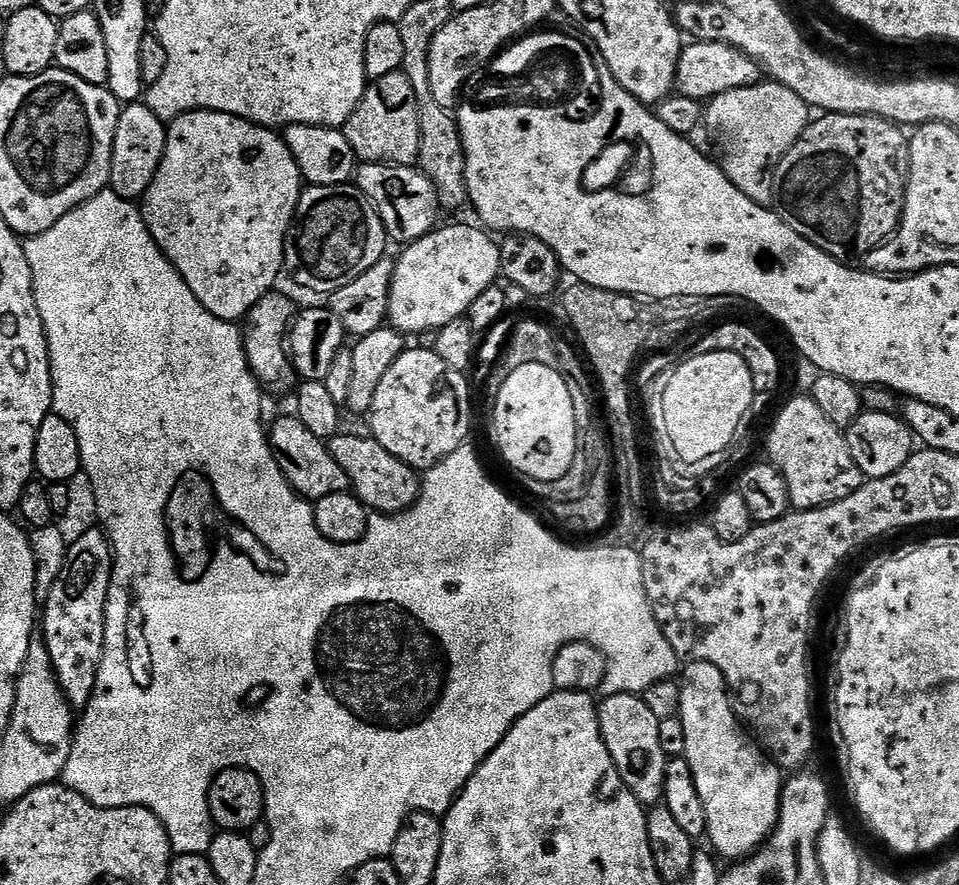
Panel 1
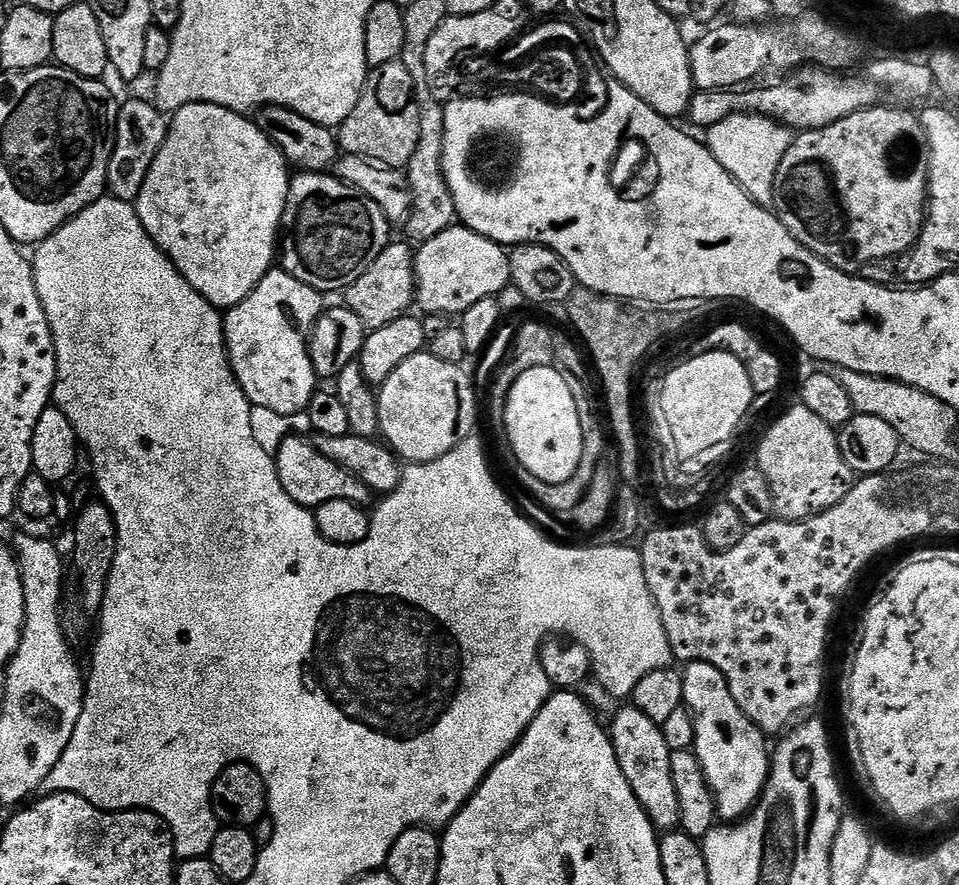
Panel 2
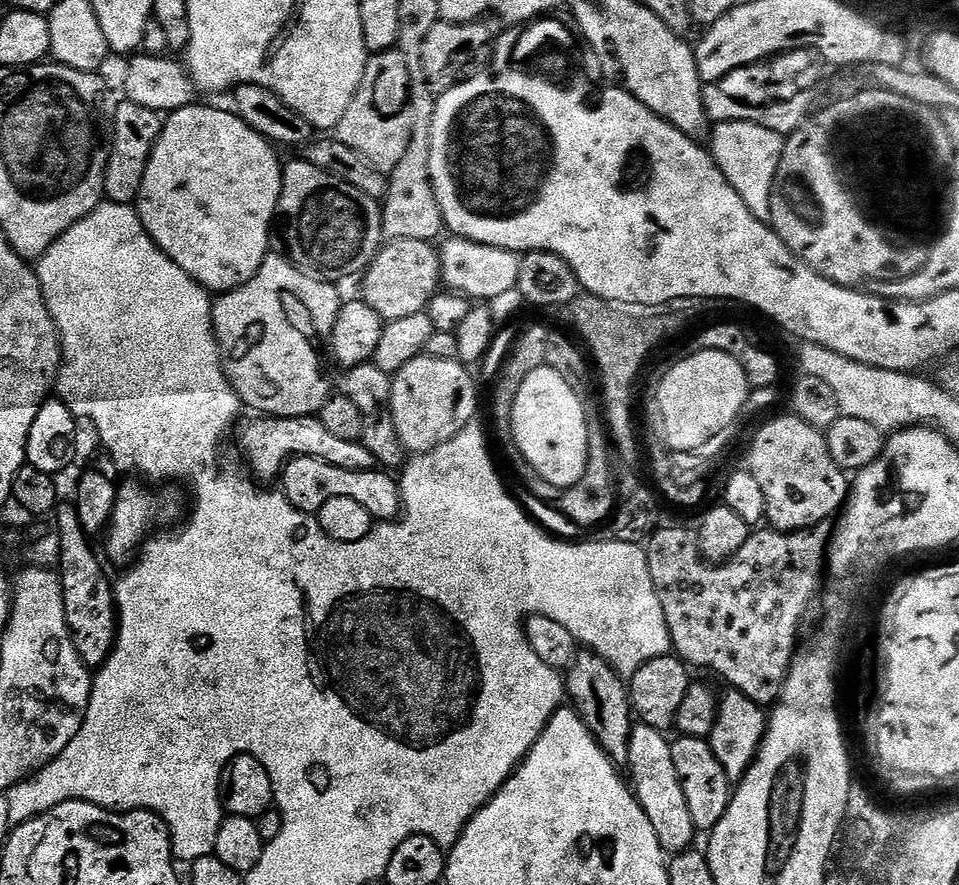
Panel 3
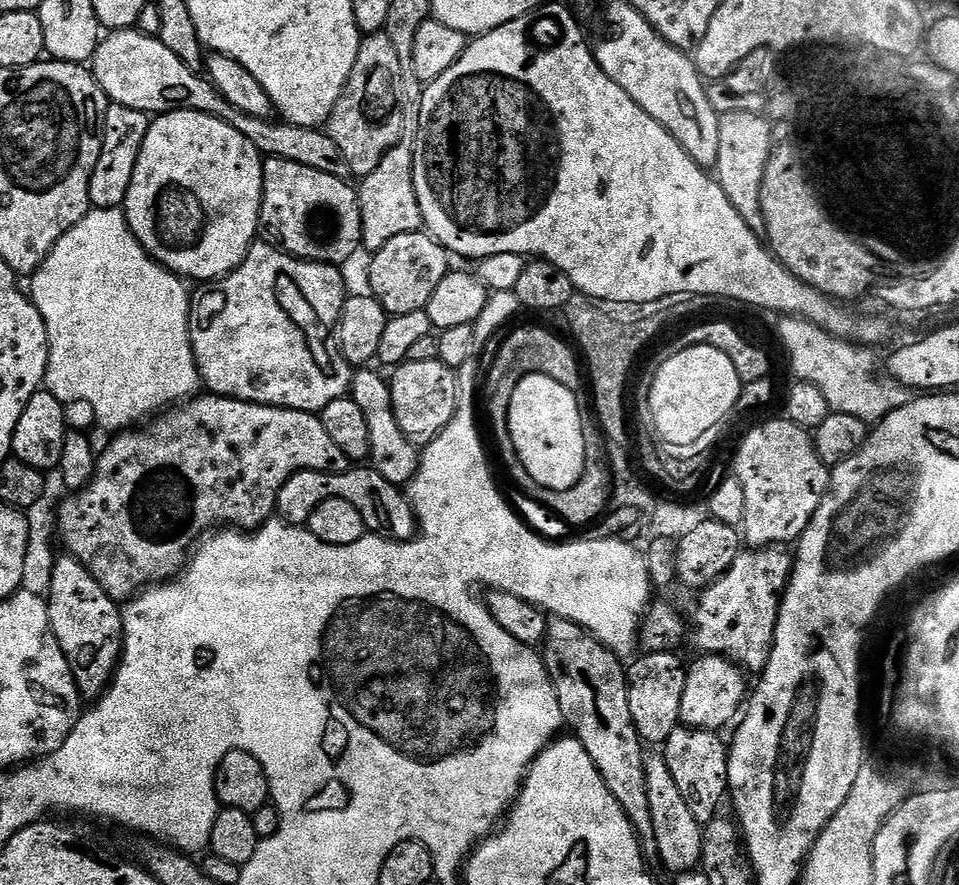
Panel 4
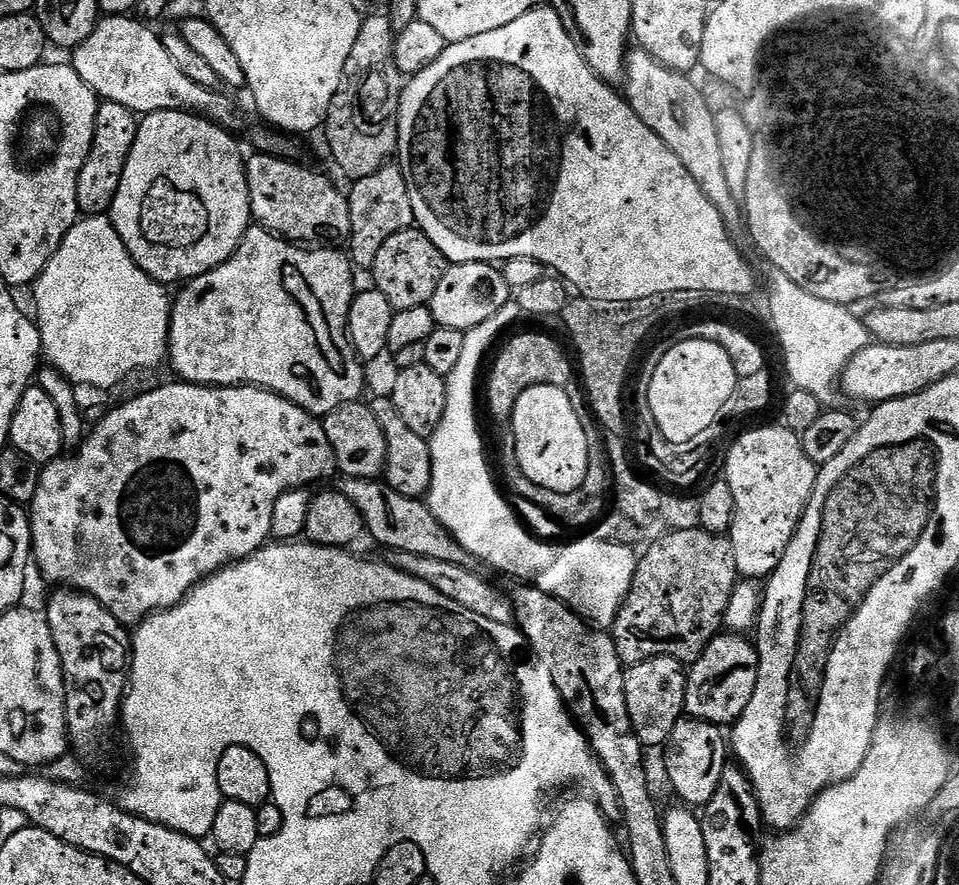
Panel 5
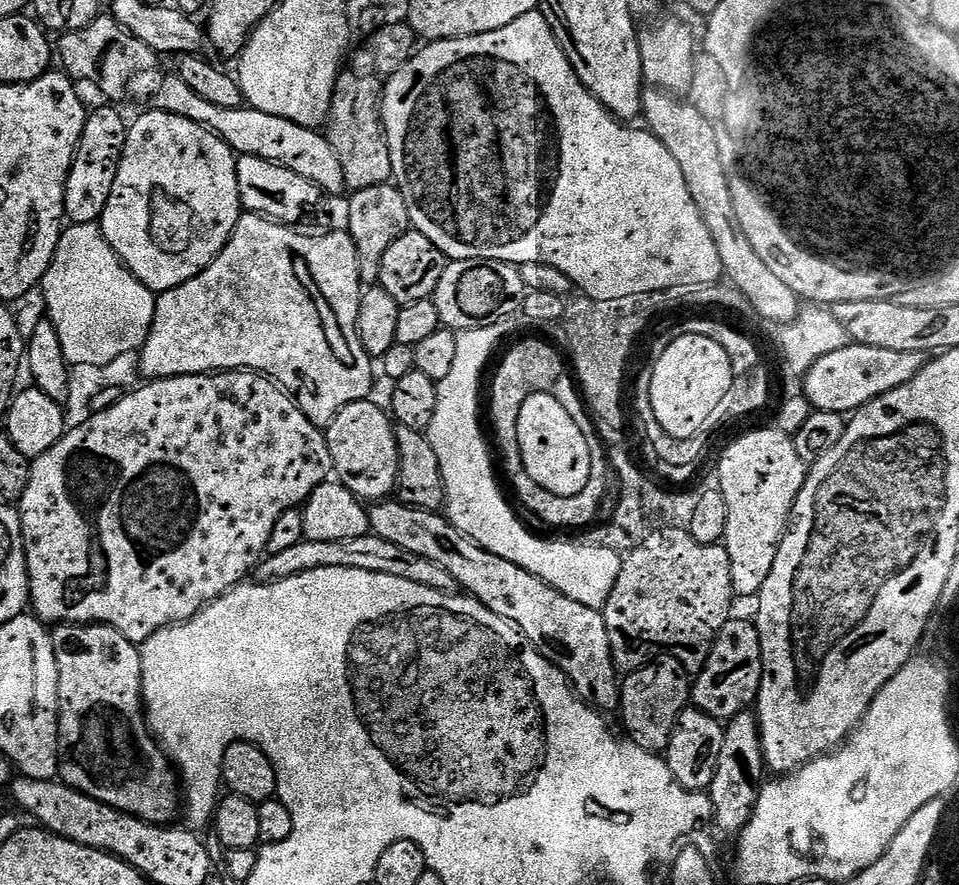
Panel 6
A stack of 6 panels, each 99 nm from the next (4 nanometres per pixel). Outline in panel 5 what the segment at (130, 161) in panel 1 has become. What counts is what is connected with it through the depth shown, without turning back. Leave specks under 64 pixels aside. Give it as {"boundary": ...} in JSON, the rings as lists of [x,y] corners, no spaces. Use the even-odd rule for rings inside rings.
{"boundary":[[[109,100],[101,103],[98,118],[94,122],[94,142],[82,166],[82,174],[78,174],[78,206],[84,216],[111,213],[114,194],[118,194],[122,170],[126,170],[126,158],[130,158],[130,146],[134,146],[139,125],[137,113],[131,112],[126,106],[118,106],[118,102]]]}

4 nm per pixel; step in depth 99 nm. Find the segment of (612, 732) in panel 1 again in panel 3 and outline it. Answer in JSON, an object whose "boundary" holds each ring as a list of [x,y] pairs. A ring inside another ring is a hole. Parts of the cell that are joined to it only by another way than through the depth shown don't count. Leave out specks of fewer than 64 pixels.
{"boundary":[[[637,723],[632,730],[628,743],[627,775],[630,777],[630,787],[637,802],[642,806],[654,834],[658,838],[665,853],[675,854],[687,852],[693,847],[692,839],[698,836],[694,826],[694,818],[690,818],[690,806],[686,806],[686,794],[682,794],[682,786],[678,782],[678,774],[674,770],[672,745],[669,737],[661,729],[652,728],[649,724]]]}

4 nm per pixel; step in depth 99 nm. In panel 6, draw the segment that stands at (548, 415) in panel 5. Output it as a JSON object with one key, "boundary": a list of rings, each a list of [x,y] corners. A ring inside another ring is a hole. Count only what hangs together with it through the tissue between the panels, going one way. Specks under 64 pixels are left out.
{"boundary":[[[552,392],[534,393],[522,404],[518,414],[518,446],[529,480],[538,482],[552,494],[576,495],[590,481],[591,456],[583,432]]]}

